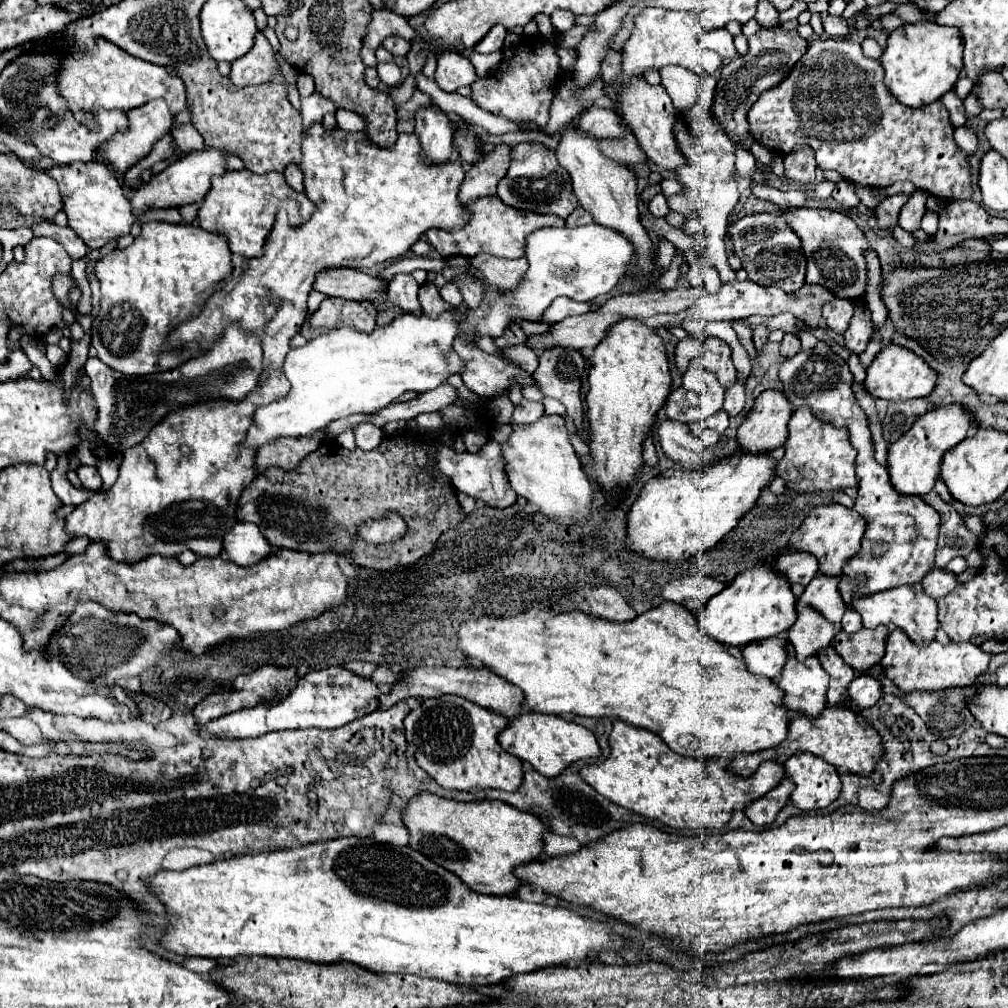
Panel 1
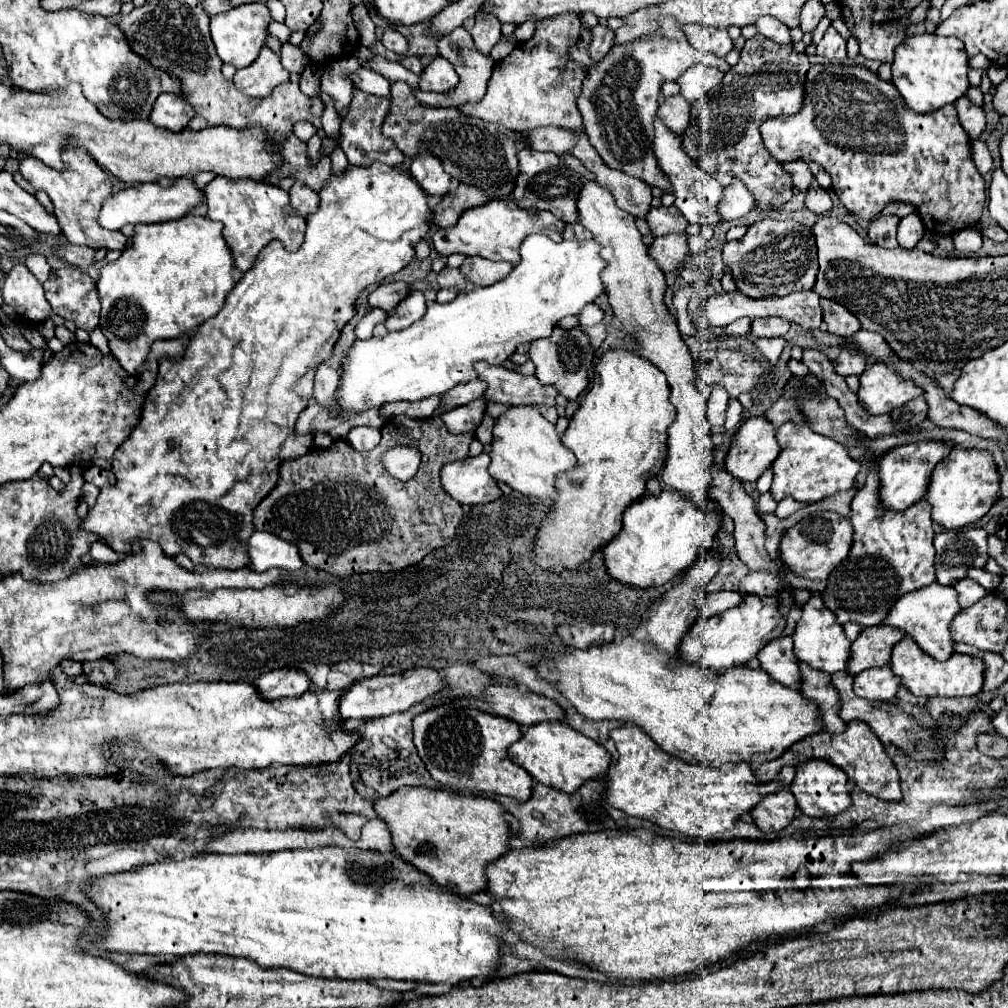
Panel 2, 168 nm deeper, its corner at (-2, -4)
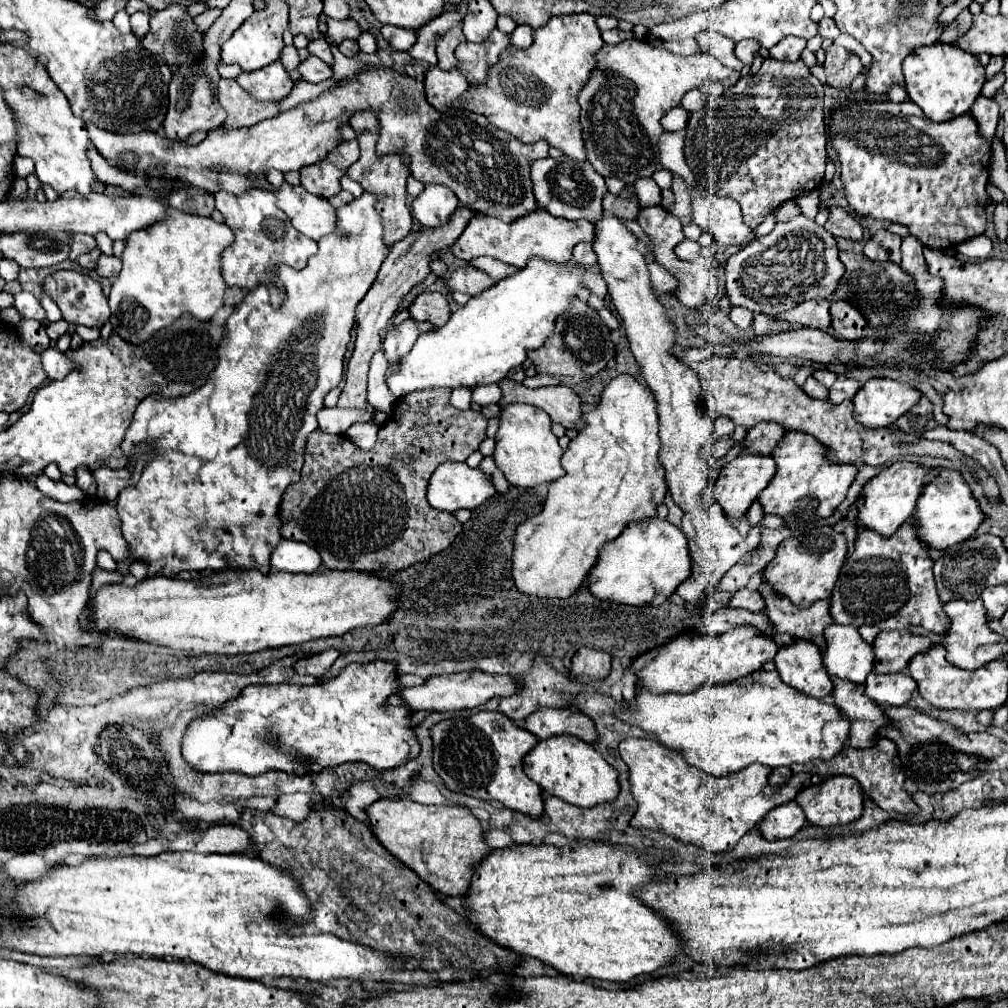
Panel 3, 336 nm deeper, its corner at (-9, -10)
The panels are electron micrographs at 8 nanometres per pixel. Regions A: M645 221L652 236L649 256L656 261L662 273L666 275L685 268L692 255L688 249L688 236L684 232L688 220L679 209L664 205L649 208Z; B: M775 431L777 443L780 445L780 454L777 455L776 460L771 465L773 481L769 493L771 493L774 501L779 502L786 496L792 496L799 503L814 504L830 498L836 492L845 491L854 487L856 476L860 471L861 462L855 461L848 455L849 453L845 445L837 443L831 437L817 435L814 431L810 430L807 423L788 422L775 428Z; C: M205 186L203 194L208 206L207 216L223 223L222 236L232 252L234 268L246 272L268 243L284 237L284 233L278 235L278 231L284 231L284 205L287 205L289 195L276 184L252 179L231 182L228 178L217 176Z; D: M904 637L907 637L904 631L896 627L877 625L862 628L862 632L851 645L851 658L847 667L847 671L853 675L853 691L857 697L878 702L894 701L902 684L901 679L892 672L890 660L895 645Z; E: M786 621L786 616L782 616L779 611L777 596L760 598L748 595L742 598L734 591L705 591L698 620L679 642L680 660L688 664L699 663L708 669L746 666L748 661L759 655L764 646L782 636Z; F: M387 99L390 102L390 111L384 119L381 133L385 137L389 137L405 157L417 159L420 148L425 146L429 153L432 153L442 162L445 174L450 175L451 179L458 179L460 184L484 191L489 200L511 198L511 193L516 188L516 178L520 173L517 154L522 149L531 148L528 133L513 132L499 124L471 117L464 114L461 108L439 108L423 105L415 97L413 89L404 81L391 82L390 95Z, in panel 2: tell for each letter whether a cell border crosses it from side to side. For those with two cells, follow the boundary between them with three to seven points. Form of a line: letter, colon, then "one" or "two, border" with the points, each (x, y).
A: two, border (683, 232), (674, 232), (652, 238)
B: one
C: one
D: two, border (889, 665), (866, 668), (853, 676)
E: two, border (743, 598), (737, 606), (726, 609), (722, 613), (698, 619)
F: one

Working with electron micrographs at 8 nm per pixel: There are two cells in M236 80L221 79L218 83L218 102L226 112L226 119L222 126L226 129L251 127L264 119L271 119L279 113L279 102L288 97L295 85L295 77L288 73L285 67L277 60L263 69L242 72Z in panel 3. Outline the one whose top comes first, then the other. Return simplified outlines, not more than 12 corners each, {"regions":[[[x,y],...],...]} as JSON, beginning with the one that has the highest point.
{"regions":[[[280,60],[238,76],[257,101],[280,102],[295,85]],[[236,80],[218,83],[226,129],[251,127],[281,113]]]}

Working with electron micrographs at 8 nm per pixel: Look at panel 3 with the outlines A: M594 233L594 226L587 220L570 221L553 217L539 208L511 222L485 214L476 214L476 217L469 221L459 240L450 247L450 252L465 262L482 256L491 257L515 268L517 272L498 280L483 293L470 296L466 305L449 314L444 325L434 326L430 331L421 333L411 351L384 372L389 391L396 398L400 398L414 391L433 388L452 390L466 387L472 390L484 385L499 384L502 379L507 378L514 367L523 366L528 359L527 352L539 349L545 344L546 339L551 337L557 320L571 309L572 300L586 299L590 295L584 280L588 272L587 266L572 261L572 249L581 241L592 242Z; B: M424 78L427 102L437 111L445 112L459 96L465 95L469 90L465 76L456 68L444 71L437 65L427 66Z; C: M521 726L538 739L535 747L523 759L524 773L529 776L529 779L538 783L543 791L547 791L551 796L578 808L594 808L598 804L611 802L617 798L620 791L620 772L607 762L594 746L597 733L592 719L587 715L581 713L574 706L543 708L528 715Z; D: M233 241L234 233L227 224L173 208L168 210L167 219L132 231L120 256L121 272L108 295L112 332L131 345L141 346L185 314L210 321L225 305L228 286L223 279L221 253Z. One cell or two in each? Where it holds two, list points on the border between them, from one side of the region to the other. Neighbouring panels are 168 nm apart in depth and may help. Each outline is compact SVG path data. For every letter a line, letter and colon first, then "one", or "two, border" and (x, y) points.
A: two, border (571, 260), (558, 262), (535, 255), (526, 262), (523, 268), (517, 271)
B: one
C: two, border (538, 739), (556, 734), (573, 734), (593, 744)
D: one

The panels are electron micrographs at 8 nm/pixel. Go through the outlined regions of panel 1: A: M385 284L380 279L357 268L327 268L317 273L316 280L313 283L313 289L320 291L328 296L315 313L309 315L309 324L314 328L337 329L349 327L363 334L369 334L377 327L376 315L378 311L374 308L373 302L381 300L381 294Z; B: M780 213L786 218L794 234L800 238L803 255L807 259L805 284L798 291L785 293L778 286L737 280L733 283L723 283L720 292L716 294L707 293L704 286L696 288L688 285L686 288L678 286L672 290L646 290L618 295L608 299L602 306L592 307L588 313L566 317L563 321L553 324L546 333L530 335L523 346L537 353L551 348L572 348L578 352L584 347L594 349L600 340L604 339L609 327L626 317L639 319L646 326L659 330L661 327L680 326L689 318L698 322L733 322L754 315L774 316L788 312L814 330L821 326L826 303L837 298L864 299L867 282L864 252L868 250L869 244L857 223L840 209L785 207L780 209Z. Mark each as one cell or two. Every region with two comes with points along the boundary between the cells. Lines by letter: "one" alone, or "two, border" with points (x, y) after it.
A: two, border (328, 297), (340, 296), (350, 299), (370, 300), (372, 302)
B: two, border (805, 283), (821, 284), (831, 290), (837, 297)

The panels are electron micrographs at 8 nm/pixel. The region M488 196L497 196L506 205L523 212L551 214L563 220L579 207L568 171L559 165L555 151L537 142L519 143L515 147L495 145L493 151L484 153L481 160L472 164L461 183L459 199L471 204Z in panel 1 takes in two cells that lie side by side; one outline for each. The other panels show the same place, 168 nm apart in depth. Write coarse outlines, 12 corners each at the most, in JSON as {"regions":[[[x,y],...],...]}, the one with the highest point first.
{"regions":[[[537,142],[513,147],[496,196],[563,220],[579,207],[568,171]],[[495,145],[472,164],[461,203],[496,196],[512,149]]]}

